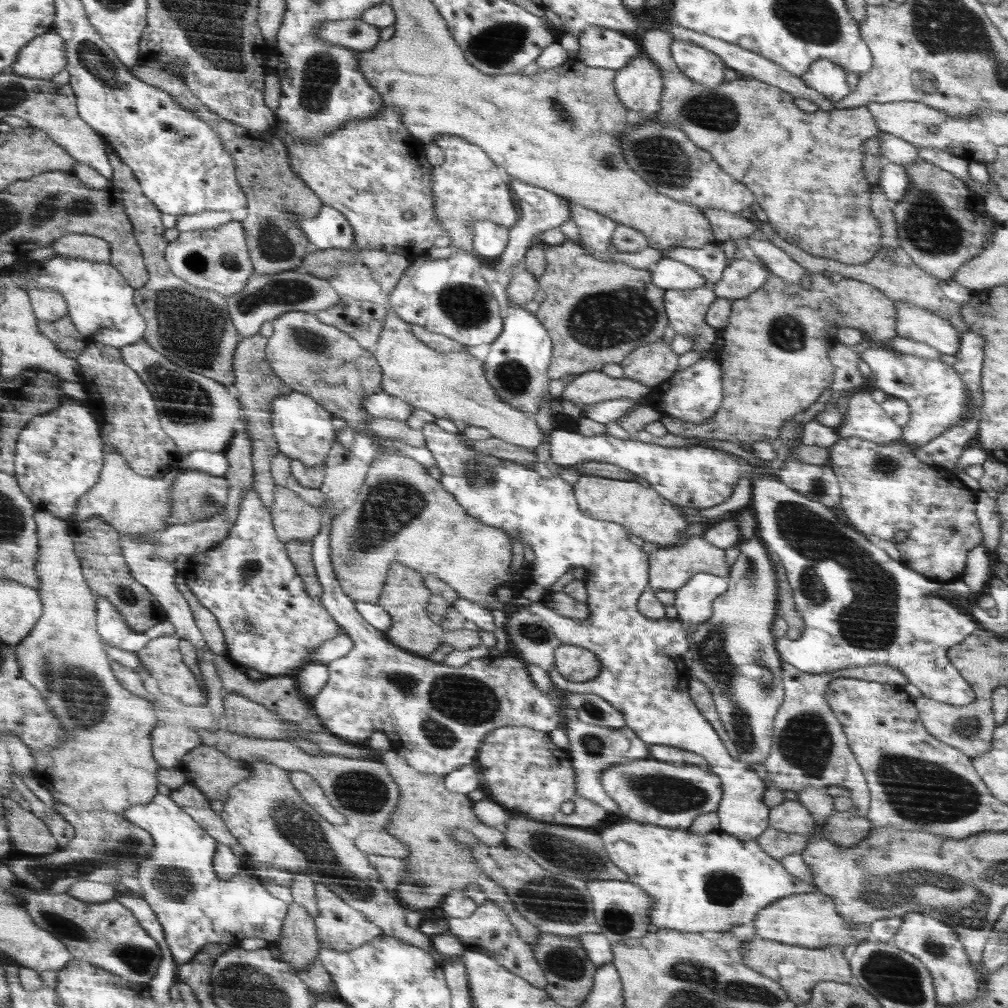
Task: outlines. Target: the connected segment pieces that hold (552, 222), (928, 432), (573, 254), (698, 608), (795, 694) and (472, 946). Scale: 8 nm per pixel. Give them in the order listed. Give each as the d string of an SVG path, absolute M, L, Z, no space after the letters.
M506 176L507 182L509 184L509 189L512 191L514 188L514 193L518 196L520 200L520 213L519 220L514 223L514 226L509 228L510 230L510 240L507 244L507 249L496 258L496 263L492 268L492 276L496 282L499 282L505 289L508 283L511 281L512 275L510 273L504 273L508 268L516 266L525 257L526 251L531 246L532 238L539 236L545 230L550 228L559 227L562 222L566 222L569 218L571 219L571 214L569 211L570 199L560 199L558 194L554 192L545 190L544 188L538 186L532 186L528 182L520 182L517 178Z
M882 347L869 348L860 354L872 370L869 387L908 403L910 422L902 427L904 432L899 438L908 446L920 449L968 417L968 388L953 366L940 360L895 353Z
M571 240L561 245L547 246L545 249L545 259L547 262L545 273L539 278L538 283L542 290L546 293L546 299L539 304L538 312L535 314L539 321L545 325L549 337L553 342L553 351L551 356L551 363L548 367L548 376L551 380L558 380L559 378L566 378L568 376L575 376L588 371L600 371L606 364L620 364L625 360L634 350L644 345L650 345L651 342L660 341L664 334L664 328L669 325L666 311L666 290L656 286L652 283L652 271L649 269L636 269L621 262L615 261L600 261L592 257L581 245Z
M698 572L675 591L674 607L677 618L688 625L700 625L713 613L713 600L728 590L725 577Z
M786 662L783 663L783 686L785 700L775 717L774 744L767 760L763 762L770 783L766 785L763 801L771 808L782 805L788 800L784 790L800 792L806 788L827 788L830 785L842 785L851 790L855 808L851 810L856 817L865 817L870 811L871 795L866 776L855 758L847 741L843 725L836 718L827 701L827 689L838 678L857 678L866 682L883 682L891 685L906 685L908 679L896 668L888 665L852 666L823 674L809 674L800 671Z
M491 901L484 902L482 905L478 905L475 913L468 918L448 917L447 922L450 925L449 933L456 935L460 939L461 945L467 950L482 951L484 954L491 955L508 970L541 989L547 985L546 972L539 965L533 948L523 942L515 924L510 921L507 912L504 912L499 904Z

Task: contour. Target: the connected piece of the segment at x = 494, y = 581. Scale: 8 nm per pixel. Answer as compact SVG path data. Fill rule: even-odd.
M382 451L372 464L369 464L370 471L365 478L364 484L361 486L358 496L355 498L355 502L350 506L344 507L337 515L330 517L332 520L331 530L331 563L334 566L336 578L339 579L339 585L343 591L350 595L351 599L355 602L372 602L378 603L380 593L383 592L384 585L387 582L387 573L390 572L390 566L396 562L412 567L414 570L419 570L422 574L433 574L449 584L460 597L471 600L476 604L482 605L490 612L501 610L505 613L505 606L507 603L498 603L496 601L496 590L498 588L518 588L518 582L516 582L515 575L517 570L512 570L512 560L514 560L514 554L512 554L512 540L508 537L508 532L500 530L498 527L488 526L486 523L480 523L480 520L476 519L474 515L468 513L468 510L460 504L455 495L448 491L446 487L434 479L427 473L427 468L422 467L420 463L414 459L408 457L402 457L398 453L388 453L388 451Z

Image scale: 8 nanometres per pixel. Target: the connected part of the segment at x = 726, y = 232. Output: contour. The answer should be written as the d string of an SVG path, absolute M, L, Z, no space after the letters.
M705 208L703 213L710 220L715 237L720 243L762 232L761 225L752 223L752 218L742 217L740 213L715 208Z

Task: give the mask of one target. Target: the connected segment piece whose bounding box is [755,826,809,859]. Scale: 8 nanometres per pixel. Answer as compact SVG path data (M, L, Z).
M769 826L760 837L755 838L755 841L760 843L762 849L772 858L781 859L789 854L801 854L809 841L809 836L788 834Z

